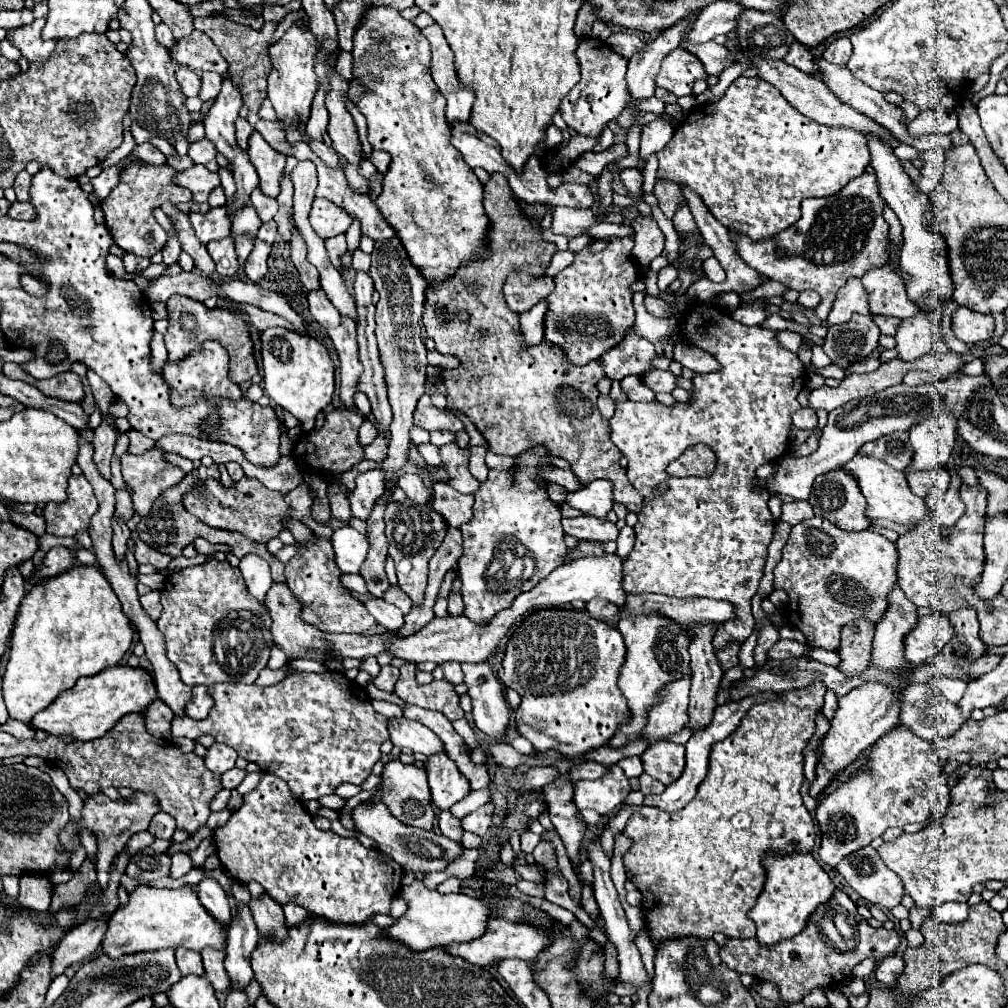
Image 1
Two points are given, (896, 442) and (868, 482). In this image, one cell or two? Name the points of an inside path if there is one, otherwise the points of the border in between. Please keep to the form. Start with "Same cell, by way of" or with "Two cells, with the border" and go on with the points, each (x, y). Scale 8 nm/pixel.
Two cells, with the border (860, 452), (868, 456), (878, 457), (893, 469), (905, 471)

